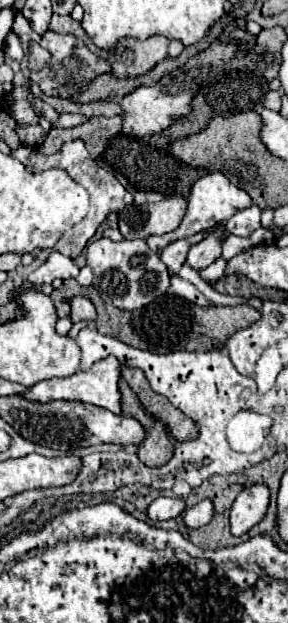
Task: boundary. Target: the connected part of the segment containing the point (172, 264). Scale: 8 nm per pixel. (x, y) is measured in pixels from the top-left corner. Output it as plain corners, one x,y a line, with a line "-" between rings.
215,226
215,228
211,228
211,230
203,230
203,232
195,234
195,236
187,236
187,238
183,238
183,240
171,242
171,244
161,252
161,260
163,260
163,264
167,266
167,270
169,270
171,276
175,276
175,274
179,272
179,268
185,264
185,258
187,258
189,248
191,248
193,244
201,242
201,240
203,240
205,236
209,236
213,230
221,230
221,232
223,232
223,238
229,236
229,232
225,230
225,226

